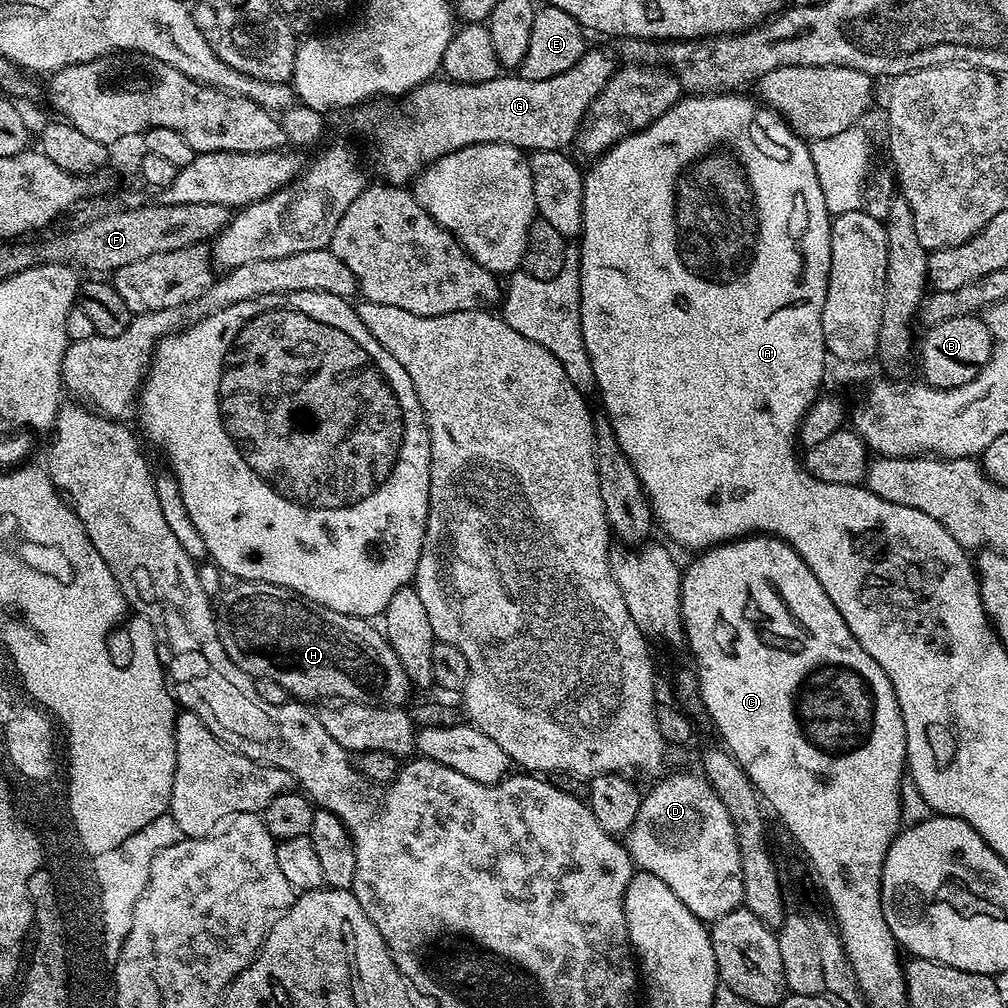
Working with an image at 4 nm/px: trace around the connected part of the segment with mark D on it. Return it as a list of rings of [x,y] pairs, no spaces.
[[[676,772],[673,776],[665,775],[663,778],[657,779],[656,784],[649,792],[643,793],[640,809],[638,810],[638,818],[634,818],[634,826],[630,826],[630,830],[626,833],[626,847],[629,856],[632,857],[632,863],[639,871],[649,872],[658,878],[662,878],[662,882],[666,882],[666,886],[670,886],[670,890],[674,890],[674,894],[678,894],[678,898],[682,898],[684,905],[695,914],[698,919],[705,922],[711,922],[722,918],[722,914],[730,914],[730,910],[741,907],[744,902],[744,887],[742,886],[742,862],[740,861],[740,851],[738,850],[738,842],[736,841],[736,827],[730,818],[730,814],[726,810],[726,806],[722,804],[722,798],[718,798],[718,794],[712,789],[709,780],[704,779],[703,775],[692,772]]]

